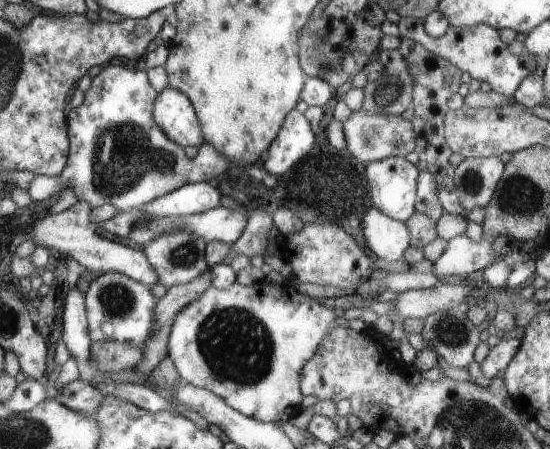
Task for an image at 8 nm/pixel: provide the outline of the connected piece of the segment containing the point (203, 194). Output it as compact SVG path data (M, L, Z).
M208 182L187 184L168 196L145 204L143 213L148 218L164 218L167 216L190 216L202 214L220 206L222 193Z

